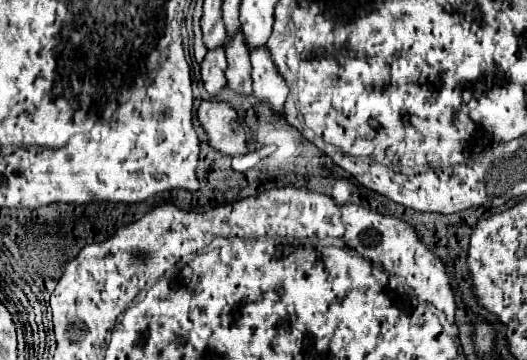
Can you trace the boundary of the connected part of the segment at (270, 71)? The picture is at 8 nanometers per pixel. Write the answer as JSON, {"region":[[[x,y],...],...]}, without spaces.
{"region":[[[261,46],[251,52],[251,64],[253,64],[253,94],[259,100],[265,100],[271,104],[271,110],[275,116],[283,114],[283,102],[287,98],[287,84],[279,76],[277,66],[273,64],[267,46]]]}

